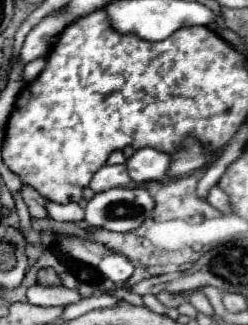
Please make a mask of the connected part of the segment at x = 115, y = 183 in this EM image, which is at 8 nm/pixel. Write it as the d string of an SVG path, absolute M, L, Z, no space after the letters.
M106 164L106 166L102 166L102 168L94 174L94 178L92 178L92 182L90 182L90 188L92 188L94 192L104 192L104 190L110 190L110 188L130 186L130 184L132 184L132 180L130 180L130 176L126 174L126 166L124 166L124 164L118 164L118 166Z

